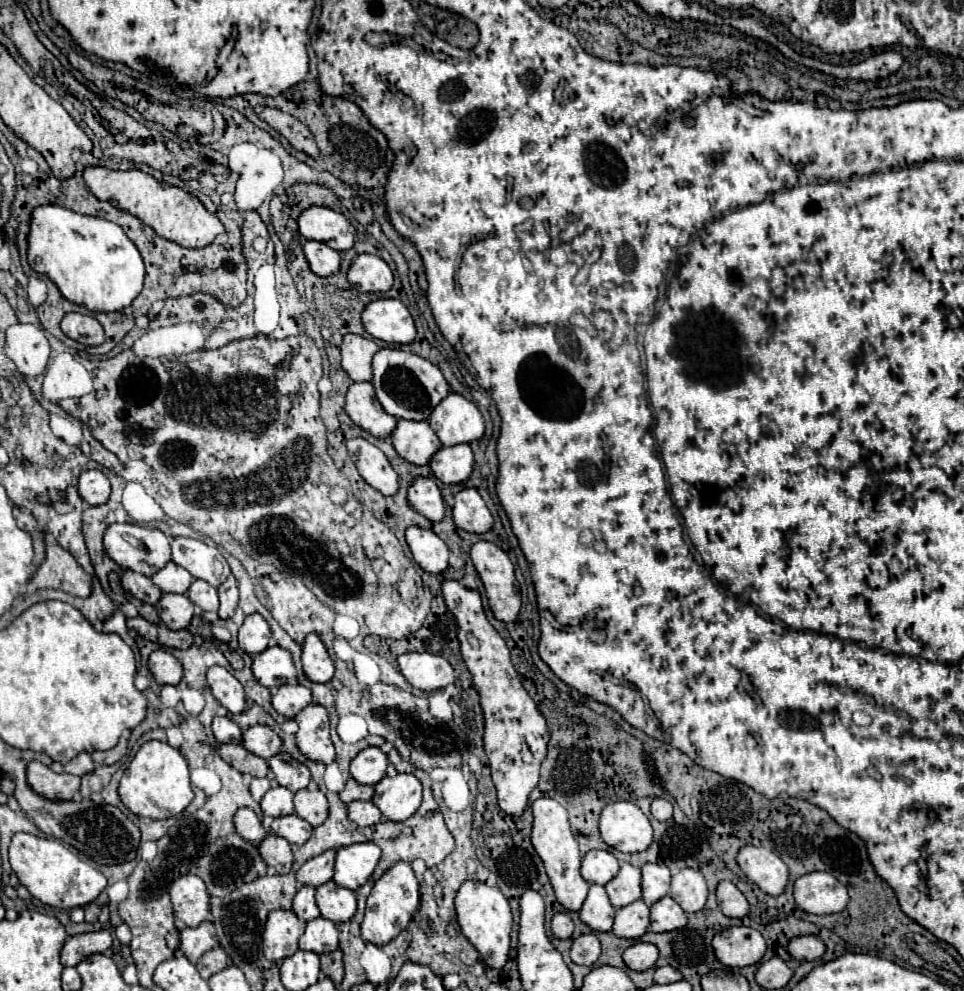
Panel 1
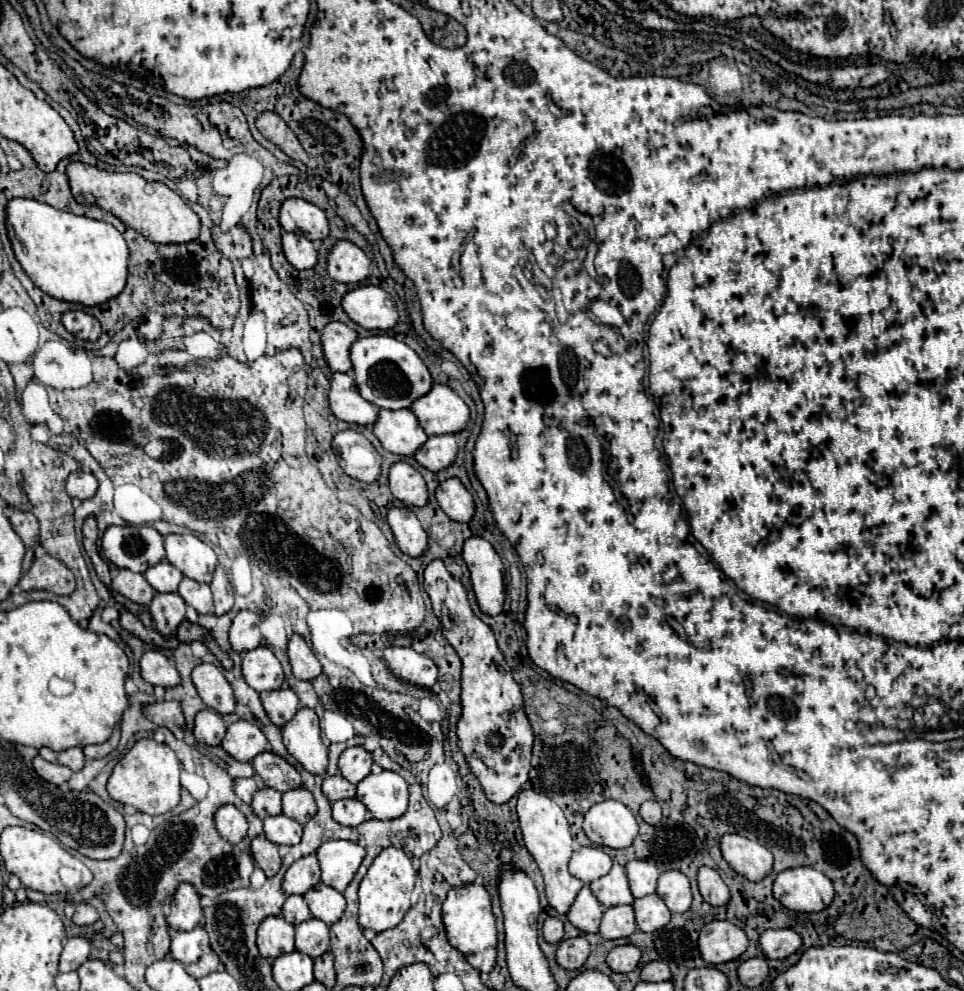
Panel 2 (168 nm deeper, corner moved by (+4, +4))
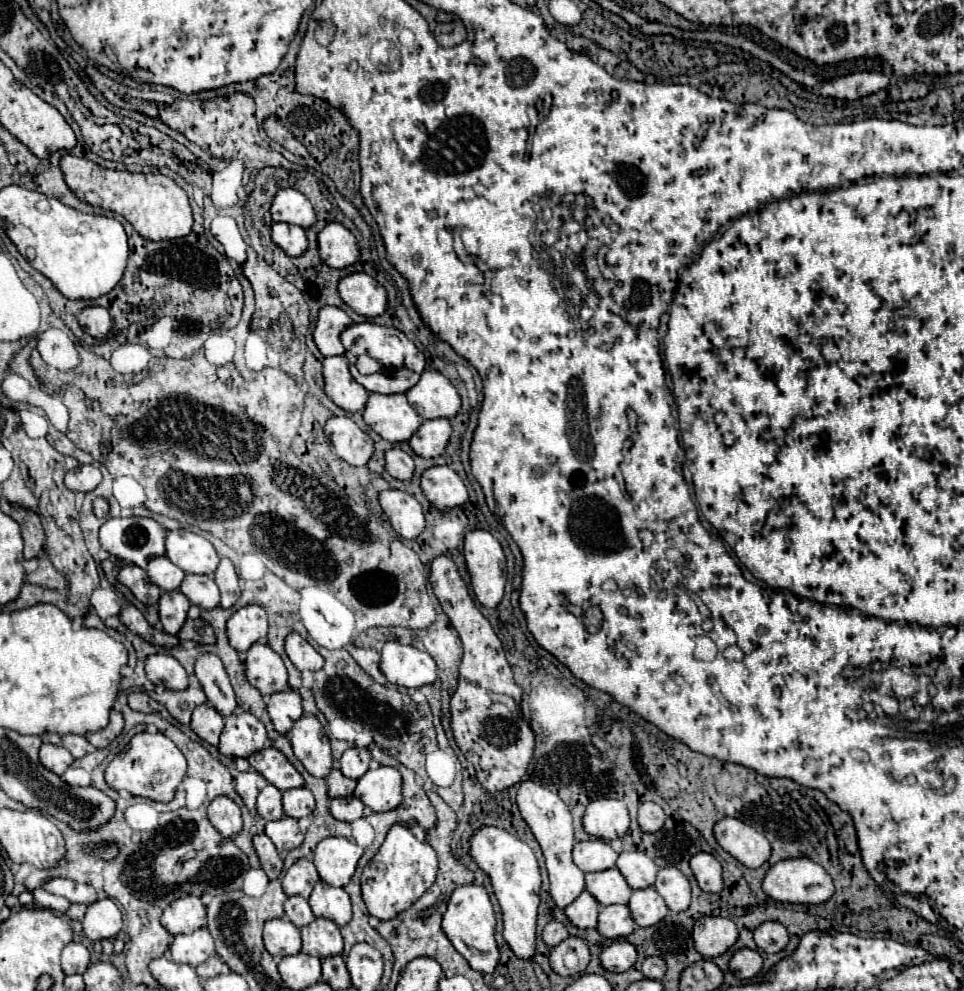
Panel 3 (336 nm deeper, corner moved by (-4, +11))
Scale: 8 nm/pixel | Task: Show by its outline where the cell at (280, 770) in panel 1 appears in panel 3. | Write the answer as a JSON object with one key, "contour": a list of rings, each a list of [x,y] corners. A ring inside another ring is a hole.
{"contour":[[[273,746],[251,754],[247,760],[255,772],[259,772],[269,784],[279,790],[301,788],[305,784],[299,772],[289,764],[289,760]]]}

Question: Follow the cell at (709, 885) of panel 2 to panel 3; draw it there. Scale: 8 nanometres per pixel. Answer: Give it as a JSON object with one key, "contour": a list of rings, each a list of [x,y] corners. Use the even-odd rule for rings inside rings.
{"contour":[[[697,852],[689,862],[695,880],[703,892],[721,892],[723,878],[721,878],[721,864],[707,852]]]}

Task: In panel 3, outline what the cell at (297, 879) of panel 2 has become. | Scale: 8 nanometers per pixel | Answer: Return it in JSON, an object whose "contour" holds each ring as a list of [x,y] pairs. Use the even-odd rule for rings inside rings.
{"contour":[[[299,858],[287,870],[285,878],[281,880],[283,892],[287,896],[303,896],[303,898],[309,898],[309,894],[317,882],[319,882],[319,874],[317,874],[313,862],[307,858]]]}

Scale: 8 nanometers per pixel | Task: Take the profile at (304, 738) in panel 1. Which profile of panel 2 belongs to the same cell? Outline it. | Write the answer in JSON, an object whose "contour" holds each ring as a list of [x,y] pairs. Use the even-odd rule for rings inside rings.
{"contour":[[[299,709],[295,717],[283,725],[283,743],[309,773],[323,775],[327,771],[327,747],[321,741],[319,717],[313,709]]]}

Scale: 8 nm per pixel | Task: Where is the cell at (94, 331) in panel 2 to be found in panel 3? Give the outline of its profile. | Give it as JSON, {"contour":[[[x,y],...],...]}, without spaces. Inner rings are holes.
{"contour":[[[87,306],[79,314],[79,324],[81,328],[93,336],[93,338],[105,338],[107,332],[111,330],[111,316],[105,308],[99,306]]]}

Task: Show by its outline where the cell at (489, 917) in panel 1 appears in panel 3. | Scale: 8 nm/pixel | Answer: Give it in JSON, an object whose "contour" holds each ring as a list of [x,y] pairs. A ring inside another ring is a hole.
{"contour":[[[467,884],[453,890],[447,904],[447,912],[443,914],[443,932],[473,970],[481,974],[495,972],[495,966],[499,964],[499,950],[495,944],[495,912],[489,894],[483,886]]]}

